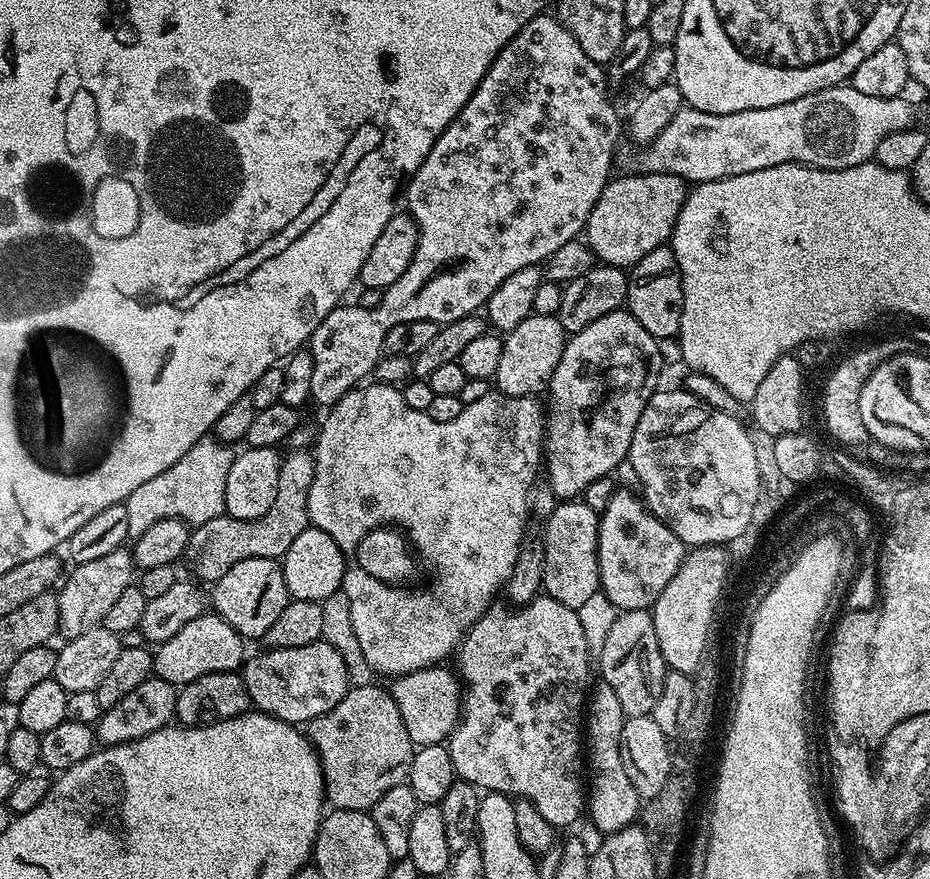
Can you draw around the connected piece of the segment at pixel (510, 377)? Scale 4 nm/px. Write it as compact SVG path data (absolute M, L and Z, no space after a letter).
M559 315L527 316L514 330L510 330L503 337L502 358L498 361L498 370L494 377L494 384L499 391L507 396L535 396L539 397L548 392L548 384L556 375L558 362L564 358L566 333Z

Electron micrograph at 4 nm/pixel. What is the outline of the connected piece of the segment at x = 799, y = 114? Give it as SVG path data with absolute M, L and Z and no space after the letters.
M837 86L827 88L826 90L818 90L814 94L806 94L794 102L782 102L782 106L751 108L750 110L742 110L738 114L706 114L697 108L685 106L678 110L678 114L674 114L674 118L670 118L670 122L657 136L647 141L646 148L648 148L648 152L642 153L640 160L646 166L647 171L654 174L674 174L675 176L682 177L686 182L691 182L693 185L704 184L708 180L721 180L731 176L750 174L754 170L766 170L770 166L778 166L779 164L807 164L809 168L842 170L850 166L869 163L875 157L878 150L878 142L882 142L882 138L886 138L886 134L894 134L895 132L901 132L913 127L912 104L904 99L903 95L895 96L894 98L870 98L870 94L861 94L859 90L854 90L851 86Z

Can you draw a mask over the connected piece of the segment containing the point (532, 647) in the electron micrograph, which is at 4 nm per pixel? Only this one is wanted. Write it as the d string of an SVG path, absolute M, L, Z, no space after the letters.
M547 594L538 595L524 607L510 610L512 612L496 611L485 612L483 618L468 631L455 653L454 661L456 660L457 664L455 667L462 681L462 707L460 722L448 737L446 747L459 779L475 784L477 789L485 793L500 792L509 798L528 799L537 807L538 813L542 814L556 830L562 830L570 827L580 815L584 816L586 812L586 777L582 771L582 729L585 727L586 693L590 688L590 681L588 682L590 653L586 646L586 633L582 631L580 613L570 606L562 606L562 602Z

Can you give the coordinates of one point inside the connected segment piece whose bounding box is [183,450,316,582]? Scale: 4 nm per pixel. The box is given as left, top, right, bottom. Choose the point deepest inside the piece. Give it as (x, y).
(213, 547)

